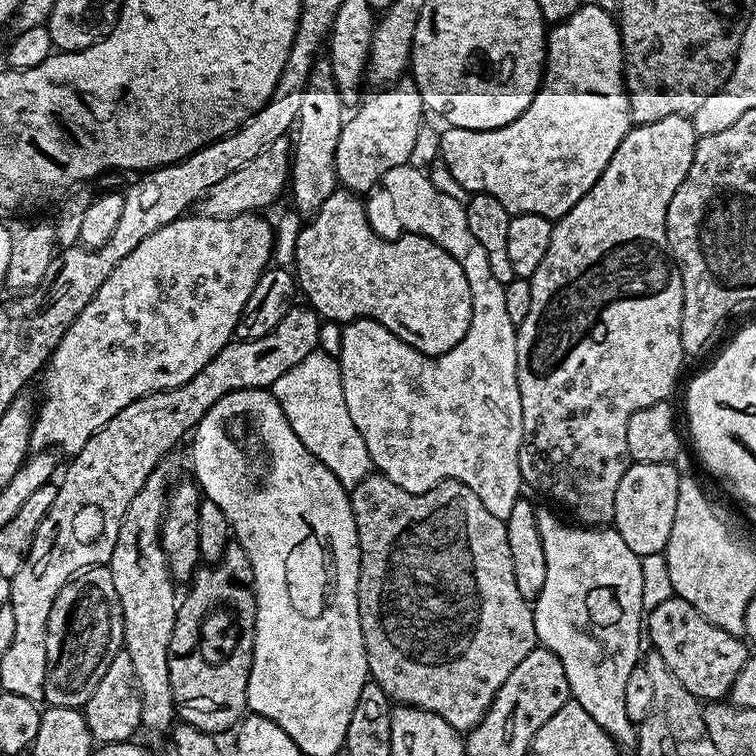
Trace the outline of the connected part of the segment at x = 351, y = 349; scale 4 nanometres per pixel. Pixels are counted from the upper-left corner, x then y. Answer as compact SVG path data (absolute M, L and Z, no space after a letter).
M409 163L394 166L394 170L390 170L384 175L382 185L388 189L388 192L392 192L392 200L396 200L400 228L405 233L413 232L430 238L438 246L442 246L442 250L446 250L446 254L450 254L454 258L454 262L458 262L462 266L462 270L466 274L466 282L470 282L472 321L470 330L466 330L466 338L462 338L462 342L458 342L458 346L454 346L454 350L441 356L423 356L421 352L414 350L406 342L402 342L389 328L382 326L377 320L354 320L350 324L343 325L342 350L338 359L342 374L342 394L346 394L346 410L350 410L350 419L354 421L354 426L358 426L358 434L362 434L362 442L366 442L366 450L370 454L375 471L379 475L390 478L390 482L394 482L394 486L402 486L402 490L410 490L410 494L422 494L438 482L457 480L470 486L470 490L474 490L474 494L478 494L478 498L482 498L482 506L486 506L486 510L490 510L490 514L494 514L494 518L506 521L514 504L522 498L520 447L522 446L524 423L522 422L522 398L518 394L518 346L516 345L518 325L510 322L510 314L506 311L505 284L498 282L498 278L494 278L493 272L490 271L490 261L486 259L486 250L482 250L478 238L474 238L474 234L470 234L470 222L466 222L465 205L438 190L427 171L413 168Z

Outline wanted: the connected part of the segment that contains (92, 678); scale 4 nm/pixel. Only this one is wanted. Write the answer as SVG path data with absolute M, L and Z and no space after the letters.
M111 567L85 568L58 590L50 610L43 703L54 708L83 709L123 646L124 619Z

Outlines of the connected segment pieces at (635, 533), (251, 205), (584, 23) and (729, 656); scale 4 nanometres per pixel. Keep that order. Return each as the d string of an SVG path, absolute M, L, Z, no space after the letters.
M629 463L622 482L618 482L618 494L614 494L614 518L612 524L617 534L634 550L638 557L663 553L670 538L670 526L674 526L674 510L678 507L678 482L681 469L671 464Z
M287 139L274 142L258 158L246 162L242 170L234 170L227 178L222 178L215 186L210 186L198 201L198 212L201 216L210 218L230 218L246 212L259 213L260 208L268 207L278 196L286 192L290 184L293 153Z
M593 2L581 3L580 8L574 14L570 14L570 18L561 20L559 24L555 25L554 30L547 33L544 63L544 79L540 82L540 88L536 91L536 96L530 102L527 110L518 118L514 118L514 122L485 132L453 128L451 126L445 127L440 132L440 151L442 159L449 167L454 178L463 184L471 194L485 192L494 198L498 198L498 202L502 202L502 206L506 206L506 210L510 214L538 214L555 222L568 213L573 205L587 194L594 182L598 182L602 170L606 170L610 158L614 158L614 150L618 150L622 138L626 138L626 134L634 125L628 92L624 88L624 47L620 41L620 26L614 19L613 13L600 9Z
M675 594L647 613L646 636L652 639L651 651L662 654L662 662L670 666L670 674L701 702L724 700L750 655L749 645L741 637L726 634Z

